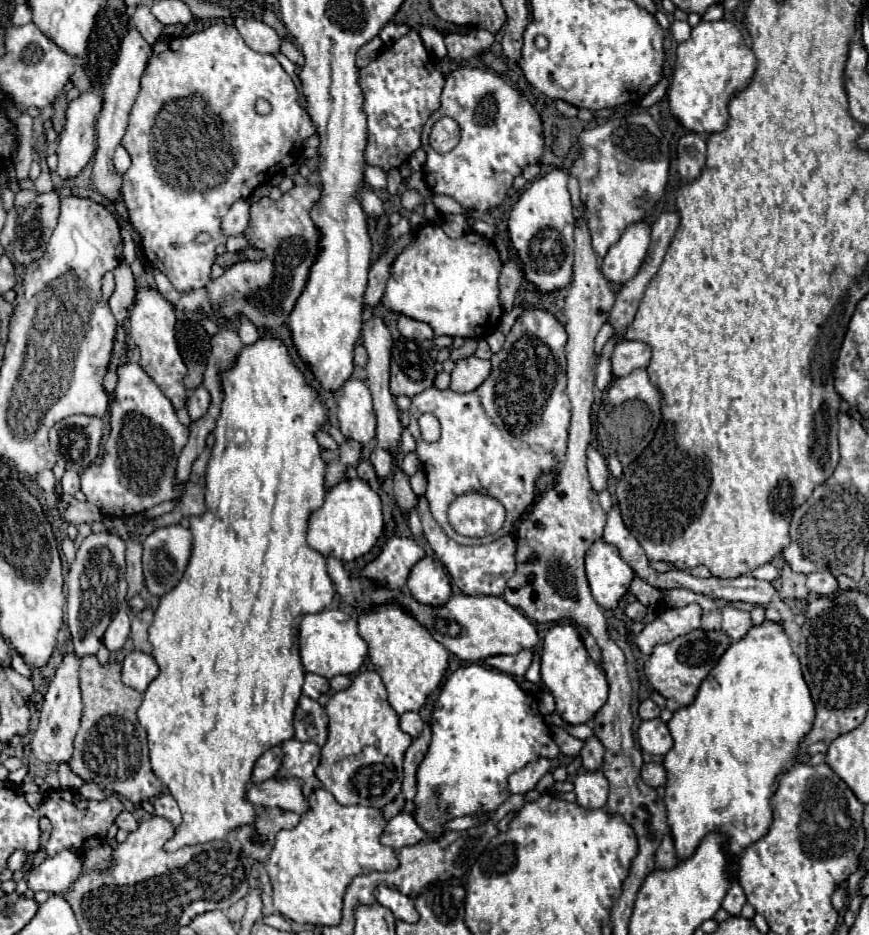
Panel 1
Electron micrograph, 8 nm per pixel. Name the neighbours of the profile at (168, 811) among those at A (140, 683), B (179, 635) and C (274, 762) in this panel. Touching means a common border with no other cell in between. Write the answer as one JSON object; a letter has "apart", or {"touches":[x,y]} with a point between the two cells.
{"A":"apart","B":{"touches":[178,806]},"C":"apart"}

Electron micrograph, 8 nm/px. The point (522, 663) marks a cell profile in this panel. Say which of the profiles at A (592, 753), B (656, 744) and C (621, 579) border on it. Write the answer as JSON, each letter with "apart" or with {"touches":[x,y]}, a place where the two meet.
{"A":"apart","B":"apart","C":"apart"}

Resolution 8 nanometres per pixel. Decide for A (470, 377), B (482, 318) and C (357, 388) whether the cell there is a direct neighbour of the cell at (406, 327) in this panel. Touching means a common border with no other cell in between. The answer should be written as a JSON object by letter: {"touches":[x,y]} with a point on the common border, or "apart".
{"A":"apart","B":{"touches":[419,320]},"C":"apart"}

